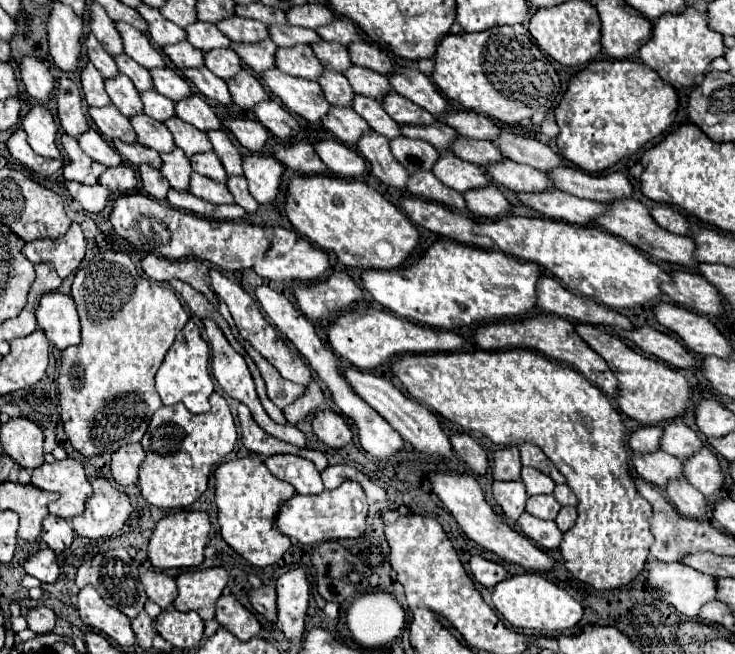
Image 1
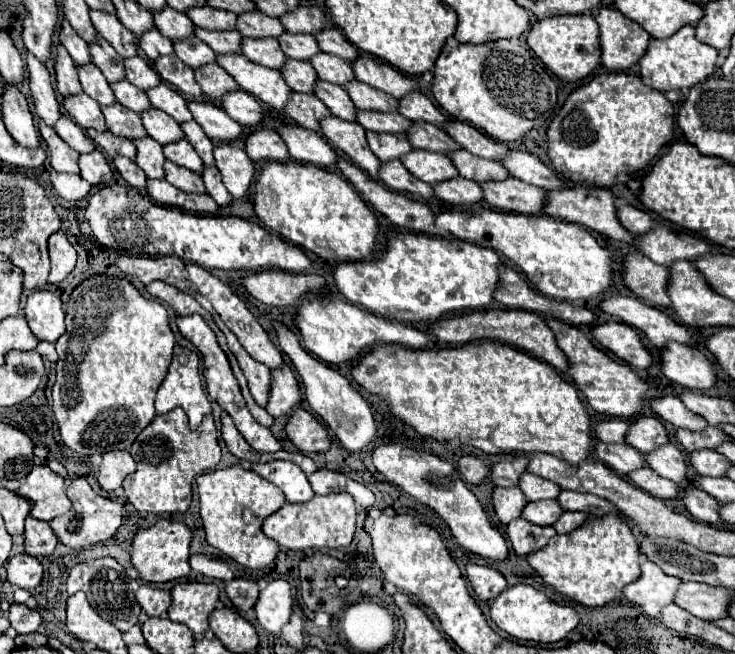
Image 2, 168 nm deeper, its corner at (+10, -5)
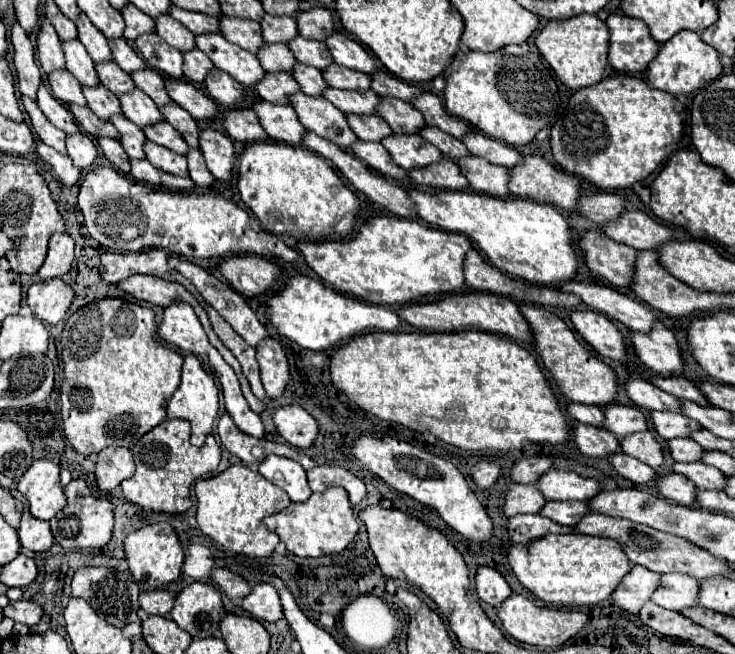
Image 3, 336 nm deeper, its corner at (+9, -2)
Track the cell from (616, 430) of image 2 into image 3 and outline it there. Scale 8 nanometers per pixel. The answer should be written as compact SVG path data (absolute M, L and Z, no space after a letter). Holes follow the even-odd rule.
M569 403L567 411L579 423L587 423L587 425L595 425L595 427L601 427L601 423L603 423L603 411L599 407L595 407L595 405Z

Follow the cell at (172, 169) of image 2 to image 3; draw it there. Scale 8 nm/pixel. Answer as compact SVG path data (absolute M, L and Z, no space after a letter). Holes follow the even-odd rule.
M145 141L145 147L143 149L145 149L145 157L153 165L157 165L159 169L165 169L169 173L177 173L179 177L189 175L187 169L185 169L185 155L179 155L175 151L169 151L169 149L153 143L153 141Z

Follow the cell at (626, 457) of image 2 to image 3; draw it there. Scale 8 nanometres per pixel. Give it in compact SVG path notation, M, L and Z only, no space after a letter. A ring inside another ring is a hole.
M573 423L573 443L587 457L609 457L619 449L617 437L603 427Z

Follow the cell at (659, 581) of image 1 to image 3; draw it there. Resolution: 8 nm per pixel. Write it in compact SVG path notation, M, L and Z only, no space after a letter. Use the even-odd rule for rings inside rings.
M633 565L633 569L621 579L617 589L613 591L613 603L625 613L637 615L641 611L641 605L651 599L653 589L657 589L657 577L657 573L641 565Z

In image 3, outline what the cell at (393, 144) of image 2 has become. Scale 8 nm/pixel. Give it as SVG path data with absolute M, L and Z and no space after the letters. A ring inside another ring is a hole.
M347 113L347 123L349 123L351 131L363 141L381 141L383 137L393 133L389 129L389 125L385 125L385 121L379 115Z

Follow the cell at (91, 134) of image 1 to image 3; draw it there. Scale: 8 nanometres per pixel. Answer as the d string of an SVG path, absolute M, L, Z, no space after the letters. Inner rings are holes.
M41 83L39 89L37 89L37 105L39 105L39 109L43 111L43 115L45 115L55 127L59 127L63 133L69 135L69 133L79 131L79 127L77 127L71 111L69 111L65 105L61 105L61 103L49 93L49 89L47 89L43 83Z

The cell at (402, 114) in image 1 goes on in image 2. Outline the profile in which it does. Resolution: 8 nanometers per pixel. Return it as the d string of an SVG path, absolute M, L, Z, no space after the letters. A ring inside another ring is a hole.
M354 80L352 84L344 86L348 96L352 98L352 102L356 104L358 110L370 110L370 112L398 112L398 100L374 90L372 86Z

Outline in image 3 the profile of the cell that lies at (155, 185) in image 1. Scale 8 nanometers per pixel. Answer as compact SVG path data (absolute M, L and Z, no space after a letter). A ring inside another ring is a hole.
M97 137L99 141L99 147L103 149L103 155L123 173L129 173L129 157L127 153L123 153L121 149L121 143L111 139L111 137Z

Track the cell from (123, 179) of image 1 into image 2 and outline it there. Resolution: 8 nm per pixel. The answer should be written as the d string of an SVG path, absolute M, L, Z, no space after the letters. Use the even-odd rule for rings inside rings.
M94 150L92 154L80 154L80 176L90 186L106 186L112 180L112 168L108 166L104 154Z

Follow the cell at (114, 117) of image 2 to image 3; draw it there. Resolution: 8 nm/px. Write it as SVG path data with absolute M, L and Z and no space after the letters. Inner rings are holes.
M103 85L97 87L83 87L83 95L87 99L87 107L99 117L99 119L109 119L113 113L121 113L121 105L117 97L105 89Z

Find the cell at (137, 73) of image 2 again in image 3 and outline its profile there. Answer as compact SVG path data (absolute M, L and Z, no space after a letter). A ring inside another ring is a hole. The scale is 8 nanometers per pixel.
M109 39L109 49L113 53L113 61L127 73L143 69L145 63L143 59L133 51L133 47L125 39Z

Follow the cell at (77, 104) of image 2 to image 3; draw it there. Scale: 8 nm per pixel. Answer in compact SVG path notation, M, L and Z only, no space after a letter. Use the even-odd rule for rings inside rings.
M57 69L51 71L47 75L51 93L55 99L63 101L63 103L77 103L77 105L85 105L85 97L81 93L81 85L79 81L67 71L67 69Z

